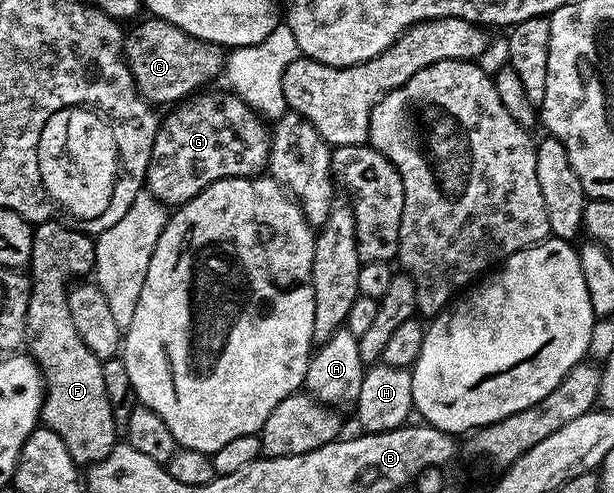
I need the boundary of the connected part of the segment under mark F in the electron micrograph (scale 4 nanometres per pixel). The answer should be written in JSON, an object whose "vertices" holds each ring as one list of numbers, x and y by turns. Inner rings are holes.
{"vertices":[[58,219,39,221,33,231,26,331,29,356,41,369,44,382,40,421,60,435,68,455,72,455,78,466,89,467,103,461,120,441,120,431,112,419,112,403,108,403,104,387,102,361,85,346,69,311,72,282,85,278,85,273,93,270,95,238]]}

